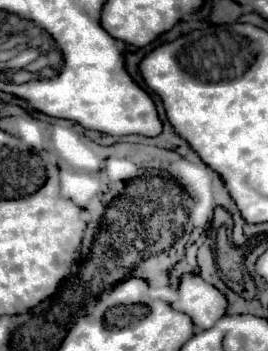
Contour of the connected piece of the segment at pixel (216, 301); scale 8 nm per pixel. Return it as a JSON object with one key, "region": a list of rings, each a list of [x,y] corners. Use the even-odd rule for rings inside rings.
{"region":[[[186,274],[180,284],[180,298],[172,306],[192,316],[192,322],[198,330],[208,330],[212,324],[216,324],[216,320],[226,316],[228,298],[200,276]]]}

